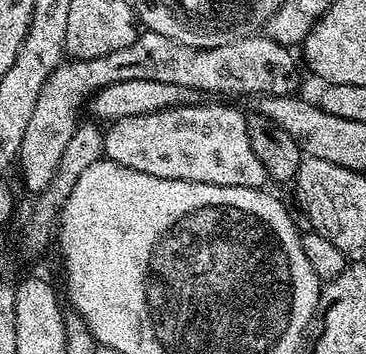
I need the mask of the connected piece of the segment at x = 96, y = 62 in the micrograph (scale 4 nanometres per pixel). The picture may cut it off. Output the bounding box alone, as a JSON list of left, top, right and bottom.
[17,30,299,196]

